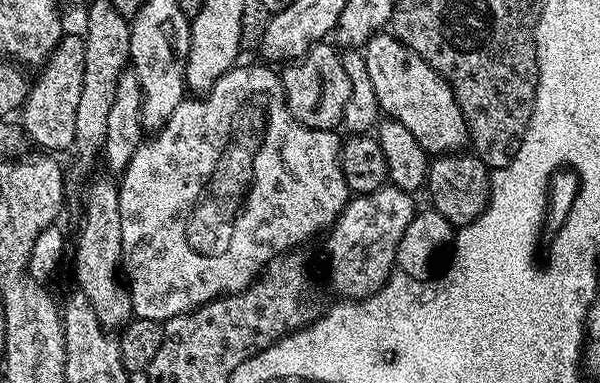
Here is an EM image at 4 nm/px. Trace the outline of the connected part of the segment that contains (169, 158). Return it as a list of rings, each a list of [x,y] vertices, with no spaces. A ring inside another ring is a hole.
[[[241,63],[241,64],[238,64],[238,65],[237,65],[237,66],[236,66],[236,67],[234,67],[234,68],[231,68],[231,69],[228,69],[228,71],[226,71],[226,73],[224,73],[224,74],[223,74],[223,75],[222,75],[222,77],[221,77],[221,78],[219,78],[219,80],[218,80],[218,81],[217,81],[217,82],[216,82],[216,83],[215,83],[215,87],[211,87],[211,88],[210,88],[210,89],[209,89],[209,91],[208,91],[208,93],[206,93],[206,94],[204,94],[204,95],[193,95],[193,96],[190,96],[190,97],[189,97],[189,98],[188,98],[188,99],[186,99],[186,100],[184,100],[184,101],[181,101],[181,102],[180,102],[180,103],[179,103],[179,107],[175,107],[175,111],[174,111],[174,112],[173,112],[173,114],[172,114],[172,115],[171,115],[171,119],[167,119],[167,123],[166,123],[166,124],[165,124],[165,125],[164,125],[164,126],[163,126],[163,128],[161,128],[161,129],[158,129],[158,130],[156,130],[156,132],[154,132],[154,133],[153,133],[153,134],[152,134],[152,136],[150,136],[150,137],[149,137],[149,138],[148,138],[148,140],[146,140],[146,141],[145,141],[145,142],[144,142],[144,143],[143,143],[143,144],[141,144],[141,145],[140,145],[140,146],[139,146],[139,148],[138,148],[138,149],[137,149],[137,150],[136,150],[136,151],[135,151],[135,155],[131,155],[131,163],[127,163],[127,167],[126,167],[126,168],[125,168],[125,172],[124,172],[124,173],[122,173],[122,174],[120,174],[120,177],[119,177],[119,188],[118,188],[118,190],[117,190],[117,194],[118,194],[118,195],[119,195],[119,219],[120,219],[120,220],[121,220],[121,222],[122,222],[122,223],[123,223],[123,251],[122,251],[122,252],[121,252],[121,264],[120,264],[120,268],[121,268],[121,269],[122,269],[122,270],[123,270],[123,277],[124,277],[124,280],[125,280],[125,281],[126,281],[126,282],[127,282],[127,288],[128,288],[128,290],[129,290],[129,298],[130,298],[130,299],[131,299],[131,303],[132,303],[132,304],[133,304],[133,317],[134,317],[134,318],[140,318],[140,317],[141,317],[141,318],[143,318],[143,319],[149,319],[149,320],[155,320],[155,321],[158,321],[158,322],[160,322],[160,323],[164,323],[164,322],[166,322],[166,321],[169,321],[169,320],[170,320],[170,319],[172,319],[172,318],[173,318],[173,317],[178,317],[178,316],[179,316],[179,315],[180,315],[180,313],[190,313],[190,311],[192,311],[192,309],[198,309],[198,307],[199,307],[199,306],[201,306],[201,305],[206,305],[206,303],[207,303],[207,302],[208,302],[208,301],[216,301],[216,300],[217,300],[217,298],[219,298],[219,297],[223,297],[223,296],[226,296],[226,295],[228,295],[228,294],[231,294],[231,293],[241,293],[241,292],[242,292],[242,291],[244,291],[244,290],[245,290],[245,288],[247,288],[247,286],[248,286],[248,285],[252,285],[252,284],[253,284],[253,282],[254,282],[254,281],[256,281],[256,280],[257,280],[257,278],[258,278],[258,277],[260,277],[260,276],[261,276],[261,274],[262,274],[262,272],[263,272],[263,270],[264,270],[264,268],[265,268],[265,266],[266,266],[266,265],[268,265],[268,264],[269,264],[269,262],[270,262],[270,261],[273,261],[273,260],[275,260],[275,258],[276,258],[276,257],[280,257],[280,256],[282,256],[282,255],[284,255],[284,254],[286,254],[286,253],[288,253],[288,252],[290,252],[290,251],[293,251],[293,250],[296,250],[296,249],[297,249],[297,248],[298,248],[298,247],[301,247],[301,244],[303,244],[303,243],[304,243],[304,241],[309,241],[309,240],[311,240],[311,239],[312,239],[312,237],[313,237],[313,236],[315,236],[315,235],[316,235],[316,233],[321,233],[321,232],[323,232],[323,233],[322,233],[322,234],[324,234],[324,233],[325,233],[325,232],[326,232],[326,230],[328,230],[328,229],[329,229],[329,228],[330,228],[330,226],[332,226],[332,225],[333,225],[333,224],[334,224],[334,222],[336,222],[336,220],[337,220],[337,218],[338,218],[338,217],[340,217],[340,215],[341,215],[341,213],[342,213],[342,212],[343,212],[343,210],[344,210],[344,209],[345,209],[345,205],[346,205],[346,203],[348,203],[348,202],[349,202],[349,201],[350,201],[350,199],[351,199],[351,194],[350,194],[350,191],[349,191],[349,188],[348,188],[348,187],[347,187],[347,183],[346,183],[346,182],[345,182],[345,180],[344,180],[344,179],[343,179],[343,171],[342,171],[342,170],[341,170],[341,143],[342,143],[342,138],[341,138],[341,137],[340,137],[340,136],[338,136],[338,137],[336,137],[336,136],[337,136],[337,135],[338,135],[338,134],[337,134],[337,133],[336,133],[336,132],[334,132],[334,130],[331,130],[331,129],[308,129],[308,128],[307,128],[307,127],[306,127],[306,126],[303,126],[303,125],[301,125],[301,124],[300,124],[300,123],[299,123],[299,122],[297,122],[297,121],[296,121],[296,120],[295,120],[295,118],[294,118],[294,117],[293,117],[293,115],[292,115],[292,113],[291,113],[291,111],[290,111],[290,110],[289,110],[289,109],[288,109],[288,103],[287,103],[287,102],[286,102],[286,101],[285,101],[285,93],[284,93],[284,87],[283,87],[283,85],[282,85],[282,78],[281,78],[281,77],[280,77],[280,76],[279,76],[279,73],[278,73],[278,70],[277,70],[277,69],[276,69],[276,68],[273,68],[273,67],[270,67],[270,66],[269,66],[269,65],[268,65],[268,64],[265,64],[265,63],[260,63],[260,64],[261,64],[261,65],[244,65],[244,63]],[[253,91],[257,91],[257,97],[261,97],[261,93],[265,93],[265,97],[261,97],[261,101],[265,101],[265,113],[261,113],[261,121],[257,121],[257,117],[253,117],[253,113],[249,113],[249,117],[245,117],[245,123],[246,123],[246,128],[245,128],[245,133],[244,133],[244,135],[239,135],[239,136],[238,136],[238,140],[237,140],[237,149],[241,149],[241,153],[237,153],[237,149],[233,149],[233,153],[229,153],[229,163],[227,163],[227,162],[225,162],[225,161],[223,161],[223,159],[221,159],[221,155],[217,155],[217,149],[213,149],[213,147],[211,147],[211,133],[213,133],[213,125],[211,125],[211,123],[209,123],[209,113],[223,113],[223,111],[227,111],[227,109],[229,109],[229,103],[231,103],[231,101],[233,101],[233,97],[237,97],[237,95],[251,95],[251,93],[253,93]],[[253,133],[257,133],[257,134],[258,134],[258,135],[259,135],[259,139],[258,139],[258,140],[257,140],[257,141],[249,141],[249,139],[248,139],[248,137],[253,137]],[[223,165],[228,165],[228,167],[227,167],[227,170],[225,170],[225,171],[223,171],[223,170],[222,170],[222,169],[221,169],[221,167],[223,167]],[[217,171],[223,171],[223,179],[226,179],[226,180],[227,180],[227,181],[233,181],[233,185],[227,185],[227,186],[226,186],[226,187],[224,187],[224,188],[223,188],[223,189],[222,189],[222,192],[223,192],[223,193],[222,193],[222,192],[218,192],[218,193],[217,193],[217,194],[215,194],[215,195],[214,195],[214,197],[209,197],[209,195],[203,195],[203,193],[199,193],[199,191],[195,191],[195,189],[193,189],[193,187],[191,187],[191,183],[195,183],[195,181],[203,181],[203,179],[209,179],[209,177],[213,177],[213,173],[217,173]],[[247,174],[249,174],[249,177],[250,177],[250,179],[251,179],[251,180],[253,180],[253,186],[251,186],[251,187],[250,187],[250,189],[249,189],[249,190],[247,190],[247,191],[246,191],[246,189],[247,189]],[[224,197],[225,197],[225,205],[226,205],[226,207],[227,207],[227,208],[229,208],[229,209],[241,209],[241,208],[242,208],[242,209],[241,209],[241,218],[239,218],[239,219],[238,219],[238,221],[237,221],[237,225],[233,225],[233,226],[229,226],[229,224],[231,224],[231,223],[232,223],[232,221],[233,221],[233,213],[232,213],[232,211],[231,211],[231,210],[229,210],[229,209],[225,209],[225,205],[224,205],[224,203],[223,203],[223,201],[224,201]]]

